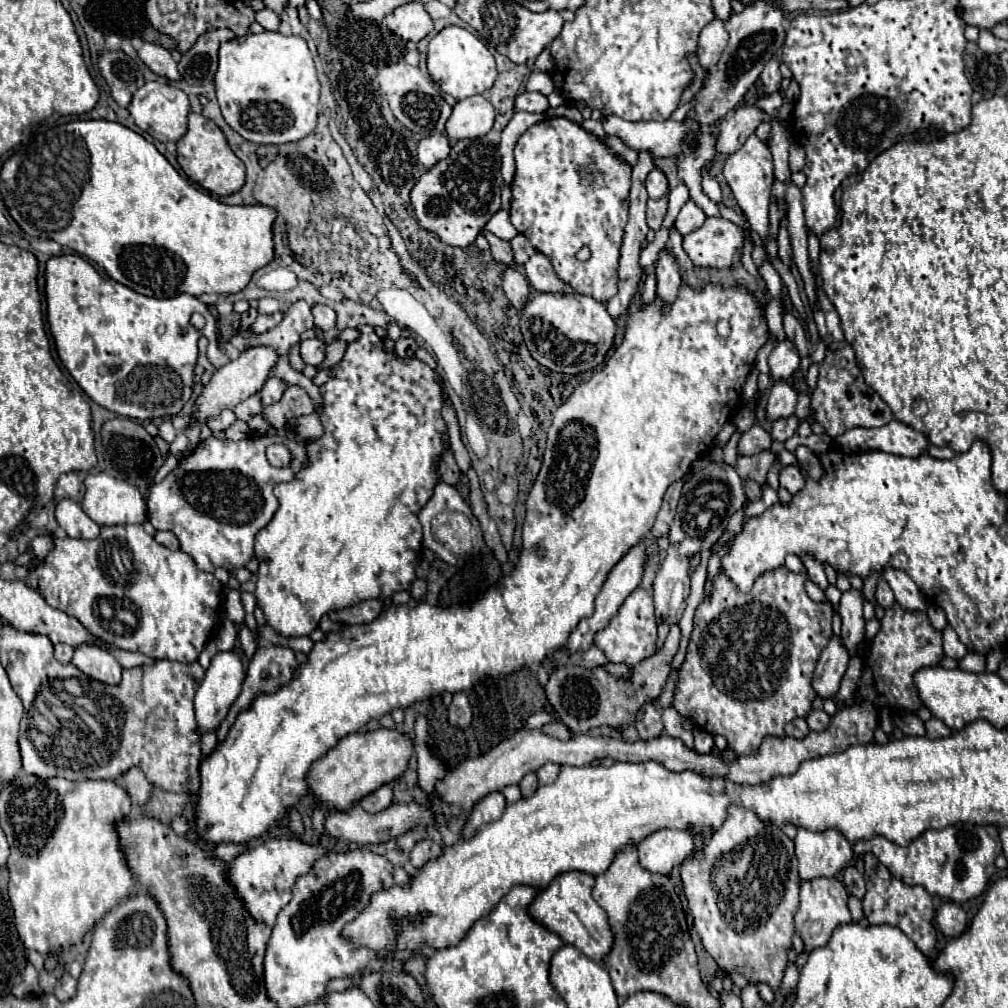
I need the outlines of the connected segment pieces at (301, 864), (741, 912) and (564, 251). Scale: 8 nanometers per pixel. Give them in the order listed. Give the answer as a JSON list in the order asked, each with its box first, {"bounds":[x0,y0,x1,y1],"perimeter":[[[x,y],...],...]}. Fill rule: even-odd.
[{"bounds":[226,836,328,926],"perimeter":[[[296,836],[290,838],[270,838],[258,846],[246,848],[238,854],[226,868],[226,880],[234,888],[236,896],[242,900],[244,910],[256,920],[266,926],[274,926],[278,912],[290,902],[292,888],[300,876],[310,872],[312,864],[328,854],[322,844],[302,842]]]},{"bounds":[680,806,802,992],"perimeter":[[[734,806],[728,812],[726,824],[722,824],[710,842],[704,848],[694,848],[694,852],[682,862],[680,874],[694,916],[694,928],[716,964],[730,974],[738,972],[748,982],[762,982],[778,992],[788,964],[788,950],[792,948],[794,914],[800,904],[798,890],[802,880],[794,856],[794,842],[780,828],[758,820],[758,816],[748,808]]]},{"bounds":[510,118,630,304],"perimeter":[[[544,118],[542,122],[530,126],[514,148],[516,158],[516,176],[512,180],[512,208],[510,218],[520,234],[524,234],[530,244],[542,252],[554,266],[558,278],[572,286],[578,294],[588,294],[598,302],[606,304],[618,292],[618,260],[620,246],[624,238],[624,226],[628,220],[628,190],[630,190],[630,168],[620,160],[610,160],[614,166],[608,168],[604,154],[596,154],[596,140],[580,124],[574,124],[566,118]],[[600,170],[622,170],[622,188],[608,188]],[[588,246],[592,256],[586,262],[576,258],[576,252]]]}]

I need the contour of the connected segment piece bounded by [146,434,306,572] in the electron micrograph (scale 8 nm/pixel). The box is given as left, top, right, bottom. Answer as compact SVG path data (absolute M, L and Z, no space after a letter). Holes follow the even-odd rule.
M278 434L278 436L258 436L258 438L244 438L240 442L232 440L204 440L192 454L180 460L178 468L172 470L160 484L154 484L150 488L150 494L146 498L148 504L148 520L156 530L170 530L176 534L180 548L190 554L198 568L206 572L214 572L218 566L226 568L228 572L236 568L244 568L252 556L254 556L254 536L258 530L262 530L274 516L278 508L278 500L274 496L274 484L286 482L294 478L294 472L306 464L306 448L290 434ZM266 442L284 444L294 460L286 468L274 468L266 460Z

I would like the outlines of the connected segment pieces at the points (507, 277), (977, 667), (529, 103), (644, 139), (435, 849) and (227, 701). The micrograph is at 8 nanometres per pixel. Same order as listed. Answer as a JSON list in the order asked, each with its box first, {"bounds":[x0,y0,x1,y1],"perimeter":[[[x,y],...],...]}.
[{"bounds":[502,268,530,310],"perimeter":[[[508,268],[504,272],[502,288],[504,288],[504,292],[506,292],[506,296],[514,308],[522,310],[526,306],[528,296],[530,296],[530,284],[516,268]]]},{"bounds":[958,652,984,672],"perimeter":[[[968,652],[962,660],[958,660],[958,668],[968,670],[968,672],[982,672],[984,670],[984,656],[978,652]]]},{"bounds":[514,92,548,112],"perimeter":[[[522,92],[516,96],[514,106],[516,106],[516,110],[522,110],[522,112],[546,112],[548,100],[546,100],[546,96],[538,94],[538,92]]]},{"bounds":[604,116,700,158],"perimeter":[[[608,116],[604,120],[604,130],[636,152],[650,152],[654,158],[676,158],[682,154],[680,144],[686,134],[698,132],[700,124],[694,118],[682,122],[626,122],[618,116]]]},{"bounds":[410,840,442,870],"perimeter":[[[422,840],[422,842],[418,842],[418,844],[414,846],[414,850],[410,852],[410,864],[412,864],[416,870],[420,870],[426,862],[438,858],[440,854],[442,854],[442,848],[440,848],[436,842],[432,842],[432,840]]]},{"bounds":[194,650,244,732],"perimeter":[[[226,650],[226,652],[218,652],[212,658],[210,668],[206,670],[206,676],[196,692],[194,698],[194,708],[196,708],[196,720],[198,720],[198,728],[200,732],[206,730],[216,730],[220,726],[220,722],[226,718],[226,712],[230,710],[230,704],[236,700],[238,692],[242,690],[242,680],[244,680],[244,666],[242,666],[242,658],[234,652],[234,650]]]}]

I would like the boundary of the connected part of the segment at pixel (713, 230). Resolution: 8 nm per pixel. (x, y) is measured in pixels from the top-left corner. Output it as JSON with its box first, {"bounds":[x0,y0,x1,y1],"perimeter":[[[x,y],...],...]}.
{"bounds":[684,216,742,270],"perimeter":[[[708,216],[698,230],[684,236],[684,250],[696,268],[728,270],[736,266],[742,244],[742,228],[722,216]]]}

